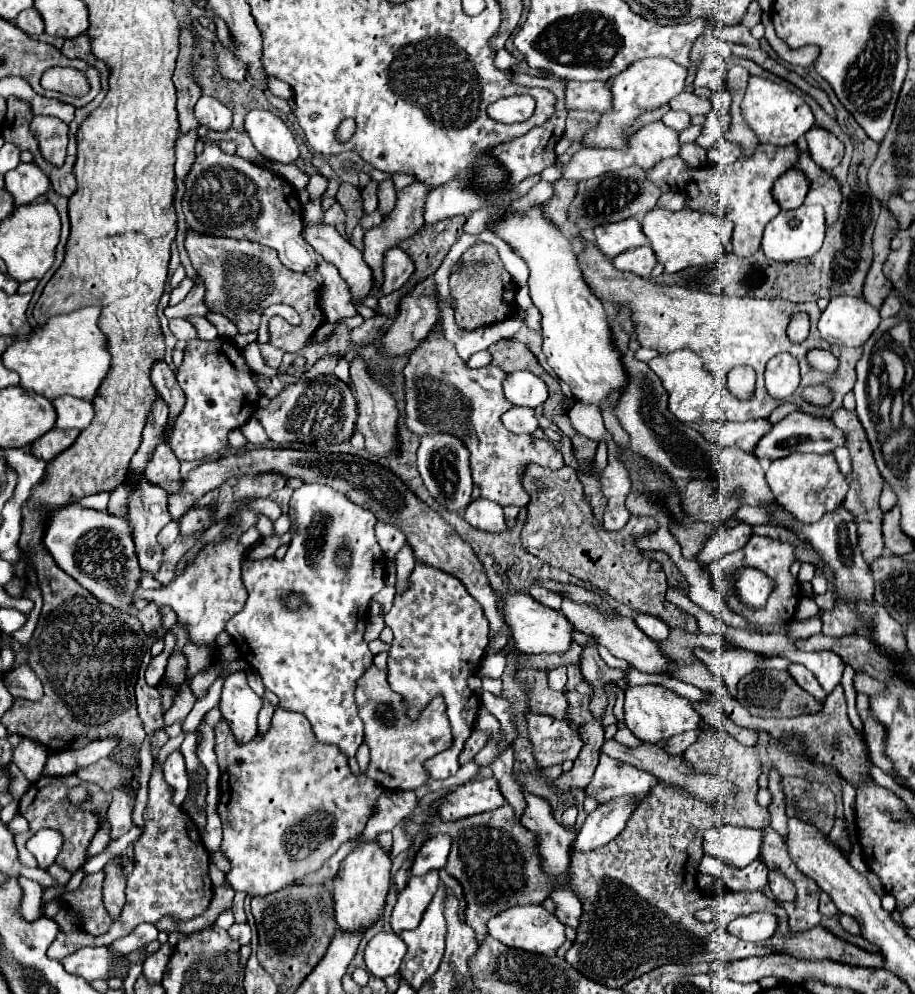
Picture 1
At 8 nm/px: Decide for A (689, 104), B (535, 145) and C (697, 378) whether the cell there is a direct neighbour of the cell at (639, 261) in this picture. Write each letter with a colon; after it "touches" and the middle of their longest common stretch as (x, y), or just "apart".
A: apart
B: apart
C: apart

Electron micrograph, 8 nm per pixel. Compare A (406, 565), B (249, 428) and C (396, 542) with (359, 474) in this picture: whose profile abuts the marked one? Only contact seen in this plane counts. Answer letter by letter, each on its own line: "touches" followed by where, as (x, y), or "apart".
A: touches (412, 550)
B: touches (255, 446)
C: touches (395, 527)

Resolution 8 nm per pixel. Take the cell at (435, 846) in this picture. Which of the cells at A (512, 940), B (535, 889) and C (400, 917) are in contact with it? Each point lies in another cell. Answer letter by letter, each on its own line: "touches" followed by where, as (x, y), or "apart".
A: apart
B: touches (450, 843)
C: touches (425, 874)

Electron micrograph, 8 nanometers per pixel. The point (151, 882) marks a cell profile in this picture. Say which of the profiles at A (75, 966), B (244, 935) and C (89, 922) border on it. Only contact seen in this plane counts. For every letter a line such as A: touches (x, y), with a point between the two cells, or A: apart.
A: touches (83, 947)
B: apart
C: touches (97, 935)

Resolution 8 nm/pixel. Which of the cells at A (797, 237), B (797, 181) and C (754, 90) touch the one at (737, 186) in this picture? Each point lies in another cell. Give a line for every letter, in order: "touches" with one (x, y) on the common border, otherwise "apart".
A: touches (767, 224)
B: touches (773, 185)
C: touches (777, 145)

